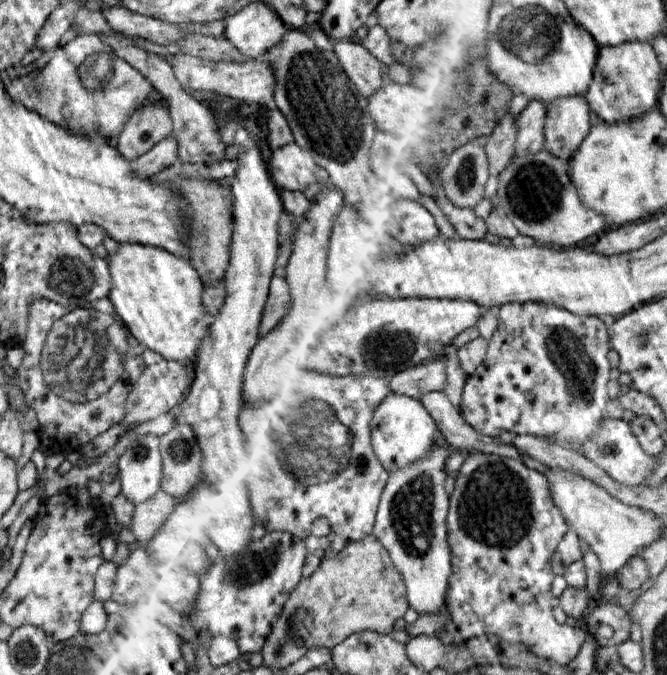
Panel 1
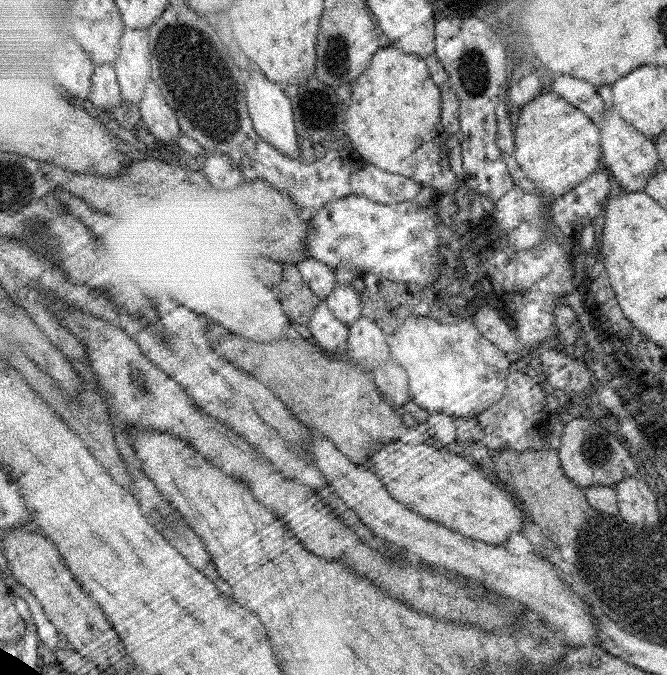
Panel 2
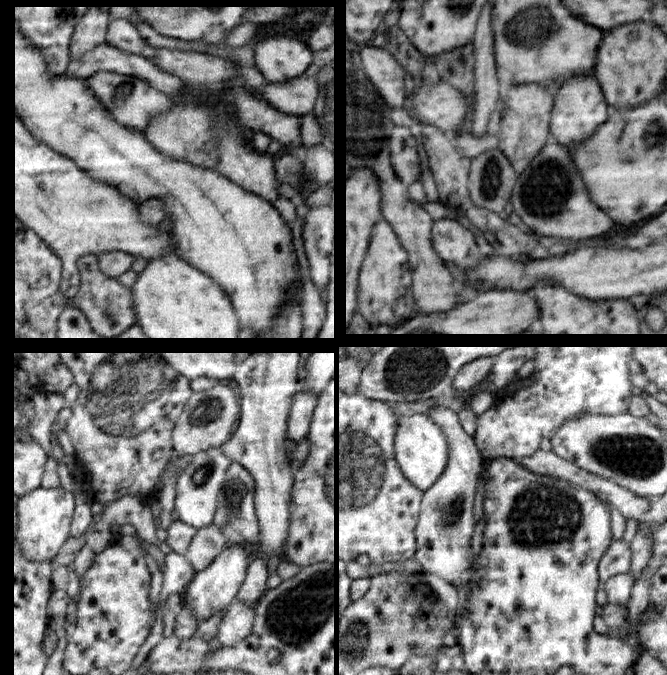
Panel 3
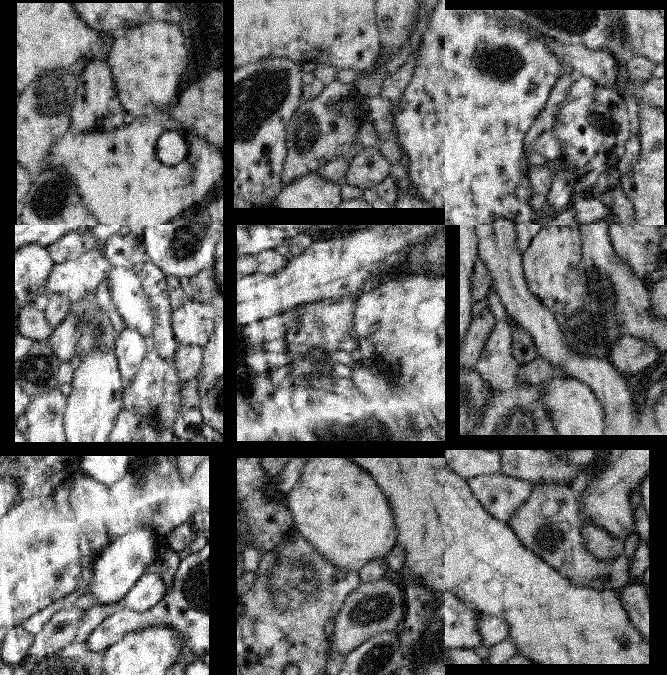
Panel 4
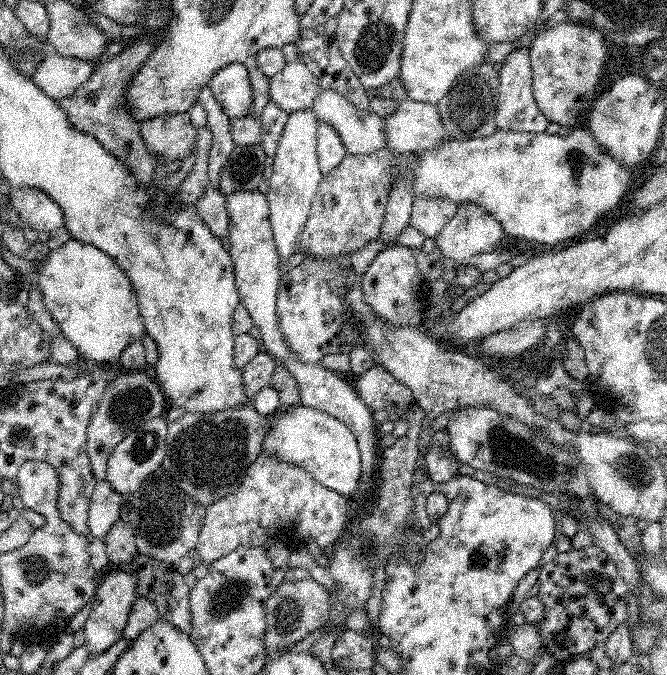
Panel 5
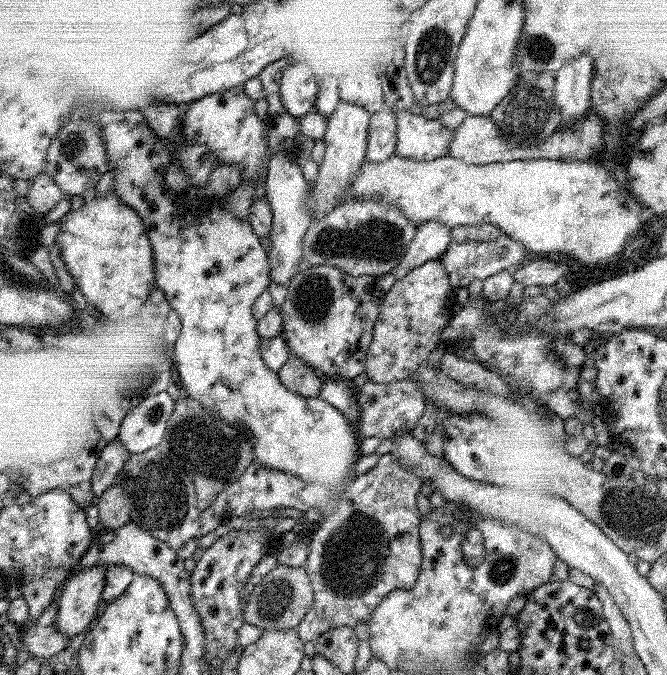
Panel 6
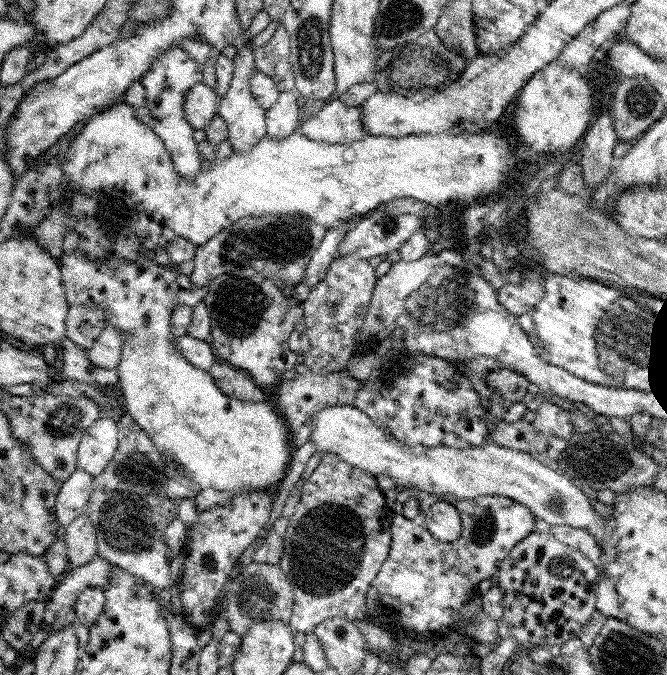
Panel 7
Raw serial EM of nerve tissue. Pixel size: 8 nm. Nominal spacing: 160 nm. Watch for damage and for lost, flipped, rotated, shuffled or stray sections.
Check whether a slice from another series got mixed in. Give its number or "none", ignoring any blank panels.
2

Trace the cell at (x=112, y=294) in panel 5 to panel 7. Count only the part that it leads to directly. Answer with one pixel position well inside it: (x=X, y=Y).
(x=18, y=285)

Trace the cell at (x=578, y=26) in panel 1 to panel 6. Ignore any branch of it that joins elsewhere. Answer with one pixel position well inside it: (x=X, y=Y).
(x=487, y=72)

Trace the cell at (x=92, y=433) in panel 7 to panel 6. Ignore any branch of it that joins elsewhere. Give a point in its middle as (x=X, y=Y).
(x=147, y=425)

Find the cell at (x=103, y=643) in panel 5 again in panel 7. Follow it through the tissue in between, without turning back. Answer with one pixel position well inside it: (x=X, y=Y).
(x=55, y=661)

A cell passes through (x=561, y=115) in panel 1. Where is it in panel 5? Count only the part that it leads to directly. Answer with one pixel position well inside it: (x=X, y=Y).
(x=518, y=112)

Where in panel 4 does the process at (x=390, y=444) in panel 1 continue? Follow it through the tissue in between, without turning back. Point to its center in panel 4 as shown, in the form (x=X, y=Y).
(x=577, y=414)

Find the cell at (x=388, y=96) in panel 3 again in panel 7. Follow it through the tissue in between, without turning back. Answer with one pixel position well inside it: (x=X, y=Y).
(x=337, y=124)

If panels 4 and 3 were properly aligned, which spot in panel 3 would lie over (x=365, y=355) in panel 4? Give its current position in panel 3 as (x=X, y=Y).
(x=629, y=370)

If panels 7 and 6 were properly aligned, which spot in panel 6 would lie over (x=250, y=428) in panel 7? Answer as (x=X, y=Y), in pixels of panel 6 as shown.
(x=294, y=424)

